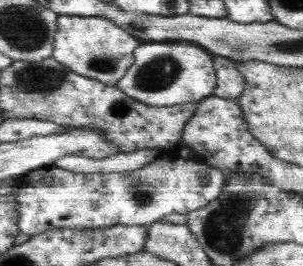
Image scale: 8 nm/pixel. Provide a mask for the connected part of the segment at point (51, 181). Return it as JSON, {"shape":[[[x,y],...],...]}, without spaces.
{"shape":[[[176,154],[168,158],[156,158],[135,172],[110,171],[105,173],[76,173],[55,166],[41,167],[18,176],[21,187],[18,188],[18,229],[27,238],[39,236],[53,228],[107,228],[107,226],[126,224],[127,226],[149,226],[161,221],[163,216],[177,212],[188,214],[207,206],[209,202],[220,198],[223,193],[225,172],[208,164],[183,159]]]}

